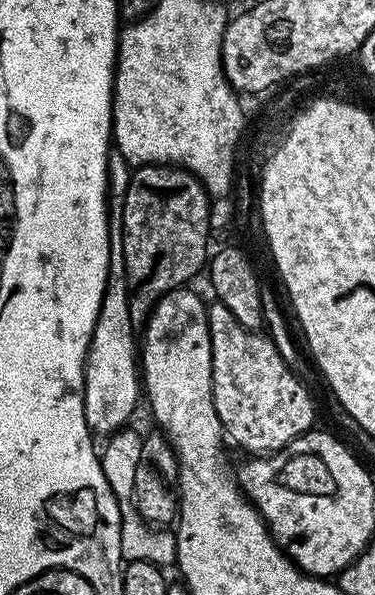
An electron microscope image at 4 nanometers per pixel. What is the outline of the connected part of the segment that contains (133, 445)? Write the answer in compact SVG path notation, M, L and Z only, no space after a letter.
M123 427L107 438L106 447L99 454L98 471L103 482L112 488L121 513L120 547L123 562L151 562L159 567L173 566L177 560L177 538L166 529L154 530L147 525L134 505L136 466L143 447L143 434L131 427Z

